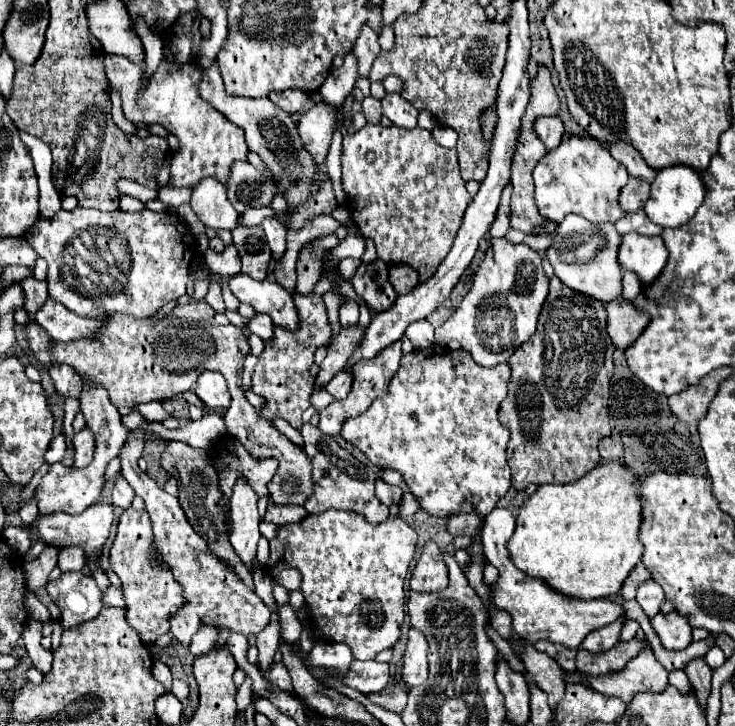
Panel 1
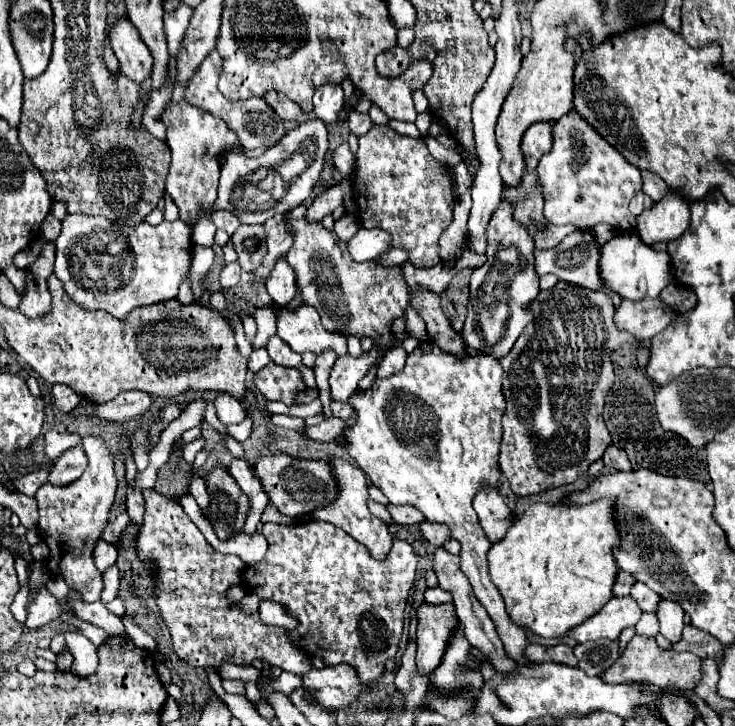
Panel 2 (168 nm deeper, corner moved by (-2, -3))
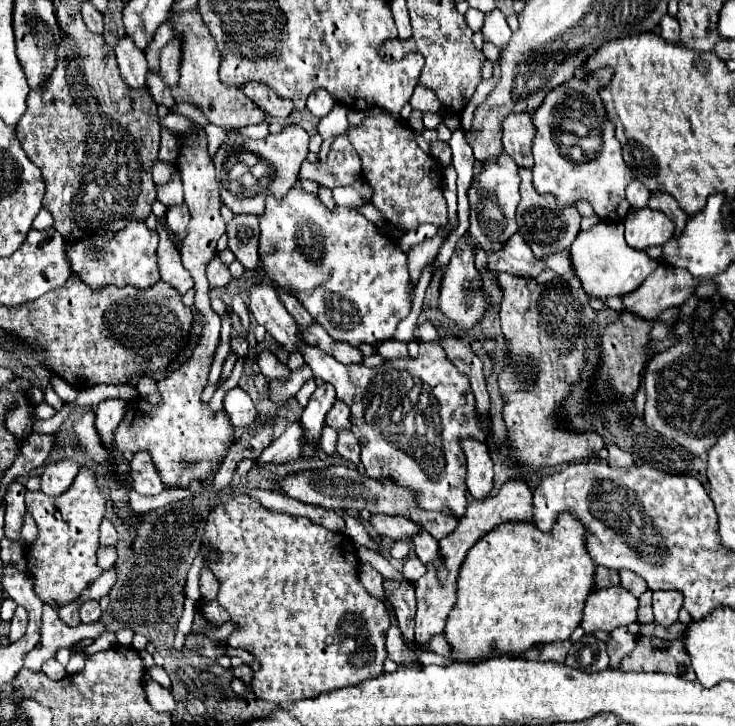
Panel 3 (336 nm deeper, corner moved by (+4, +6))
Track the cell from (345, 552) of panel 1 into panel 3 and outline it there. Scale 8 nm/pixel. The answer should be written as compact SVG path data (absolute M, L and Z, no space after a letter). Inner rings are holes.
M241 493L241 495L235 495L231 501L215 507L211 513L209 513L209 519L207 519L207 529L203 533L203 541L201 541L201 549L207 553L207 551L217 551L219 553L219 559L217 561L209 561L209 569L213 571L213 575L219 579L219 597L217 601L231 613L231 621L235 623L235 631L229 635L227 643L235 649L245 649L249 651L251 655L255 655L255 659L259 661L259 671L255 671L253 675L253 681L251 681L251 687L253 687L253 693L259 697L259 699L265 699L265 701L271 701L271 703L277 703L277 705L285 705L285 703L291 703L291 701L299 701L299 699L311 699L315 695L319 695L321 691L333 691L333 689L341 689L341 687L349 687L349 685L359 685L361 681L365 679L373 679L375 675L381 675L383 673L383 661L387 657L387 651L385 651L385 633L391 625L391 619L389 619L389 611L385 611L385 605L371 597L365 587L361 585L359 581L359 575L357 575L357 569L359 569L359 561L357 561L357 555L355 555L355 545L341 533L333 533L333 531L327 531L325 527L319 527L315 523L311 523L309 519L305 517L295 517L295 515L289 515L289 513L281 513L281 511L271 511L267 507L263 507L257 499Z

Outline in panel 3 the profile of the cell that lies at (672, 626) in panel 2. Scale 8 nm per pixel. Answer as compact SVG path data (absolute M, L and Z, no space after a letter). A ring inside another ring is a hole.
M653 591L653 613L655 623L665 627L677 621L677 613L683 605L683 595L679 591Z

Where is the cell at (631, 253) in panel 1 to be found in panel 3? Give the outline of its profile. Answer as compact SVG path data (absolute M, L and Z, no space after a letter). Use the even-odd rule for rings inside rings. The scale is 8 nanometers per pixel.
M601 221L595 227L581 231L577 239L569 247L569 259L575 275L579 277L583 289L587 295L597 297L597 299L607 299L607 297L623 297L631 291L635 291L645 277L657 267L657 261L649 259L643 251L635 251L625 243L623 237L623 223L607 223Z

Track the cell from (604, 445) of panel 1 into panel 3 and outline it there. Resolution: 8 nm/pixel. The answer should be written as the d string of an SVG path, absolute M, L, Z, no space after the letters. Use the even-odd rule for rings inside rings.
M609 445L609 465L611 467L631 467L633 465L633 457L627 451L621 451L615 445Z

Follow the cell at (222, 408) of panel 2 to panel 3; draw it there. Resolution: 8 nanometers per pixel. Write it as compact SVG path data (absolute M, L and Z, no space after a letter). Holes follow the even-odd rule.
M235 387L225 395L223 407L229 413L235 427L249 427L259 417L251 397L241 387Z

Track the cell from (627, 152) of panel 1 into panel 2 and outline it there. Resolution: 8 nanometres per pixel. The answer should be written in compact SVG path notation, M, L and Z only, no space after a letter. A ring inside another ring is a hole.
M641 170L641 176L643 176L643 192L649 194L655 202L661 200L661 196L665 196L665 192L669 190L667 184L657 174L653 174L649 170L645 170L645 172Z

